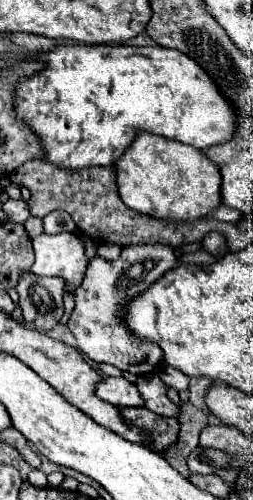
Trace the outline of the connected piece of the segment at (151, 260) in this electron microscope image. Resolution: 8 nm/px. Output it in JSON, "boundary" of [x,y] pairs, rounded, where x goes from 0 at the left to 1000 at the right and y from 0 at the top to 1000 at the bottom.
{"boundary":[[[640,486],[482,494],[474,514],[435,526],[403,514],[372,514],[348,530],[332,566],[300,578],[300,614],[269,638],[269,654],[308,682],[308,698],[364,722],[427,726],[482,742],[538,750],[609,742],[640,722],[640,702],[609,686],[545,686],[498,658],[482,642],[490,610],[696,530],[696,498]]]}

